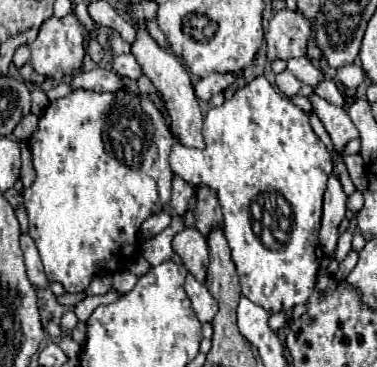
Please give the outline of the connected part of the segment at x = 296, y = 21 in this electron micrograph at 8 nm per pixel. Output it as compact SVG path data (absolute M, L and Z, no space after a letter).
M278 11L268 27L268 59L290 59L306 55L308 41L312 39L312 21L300 11Z

